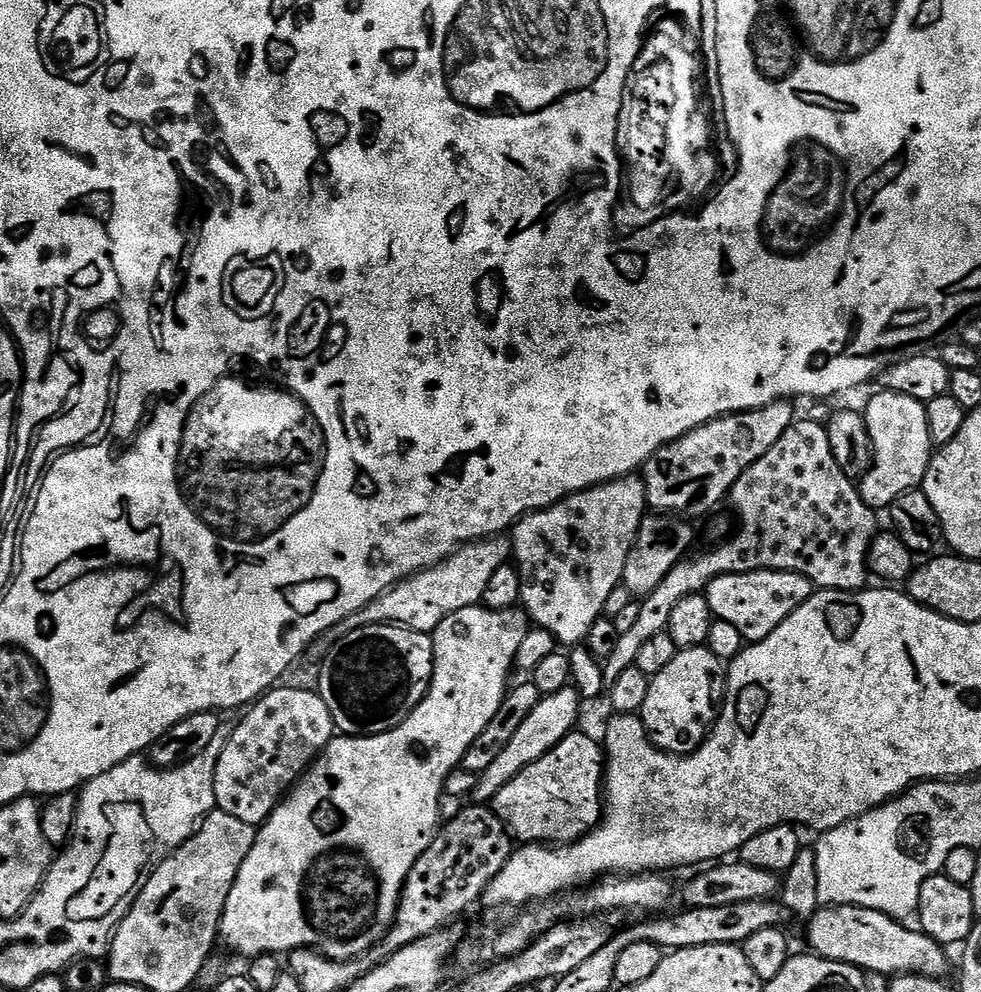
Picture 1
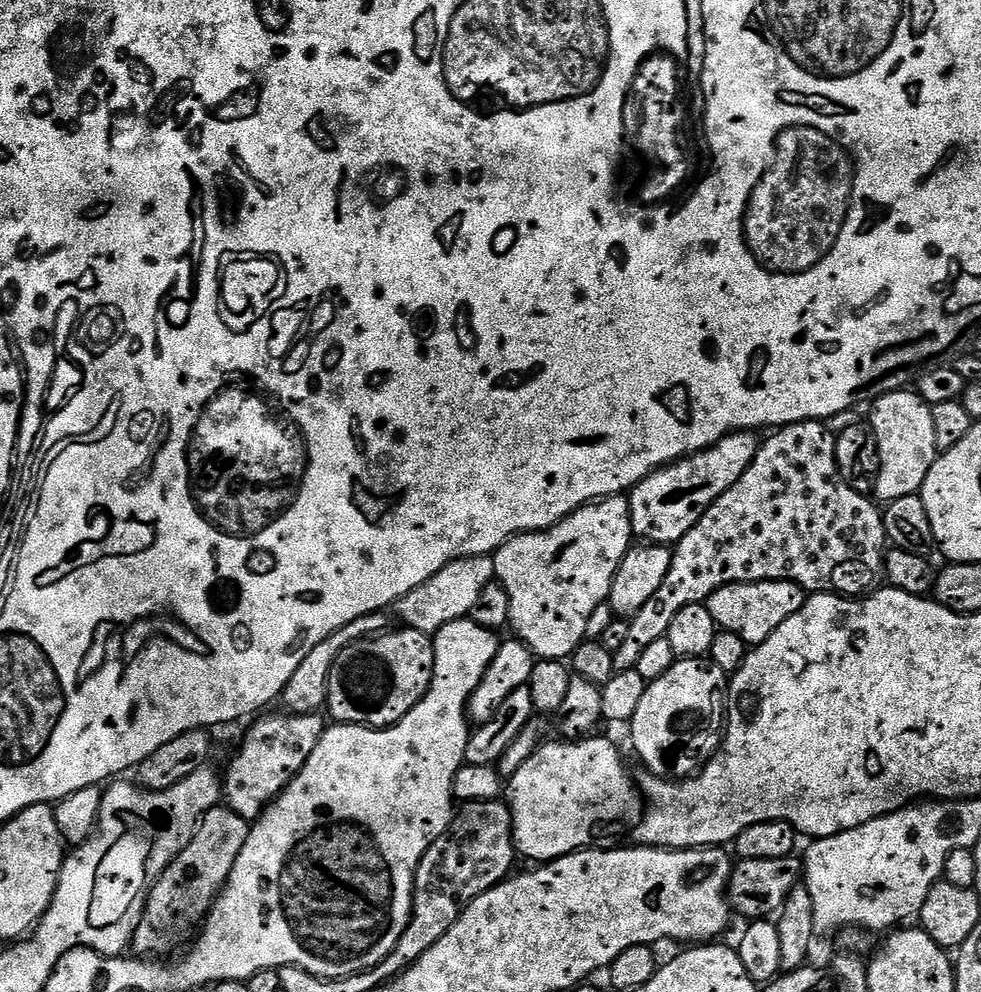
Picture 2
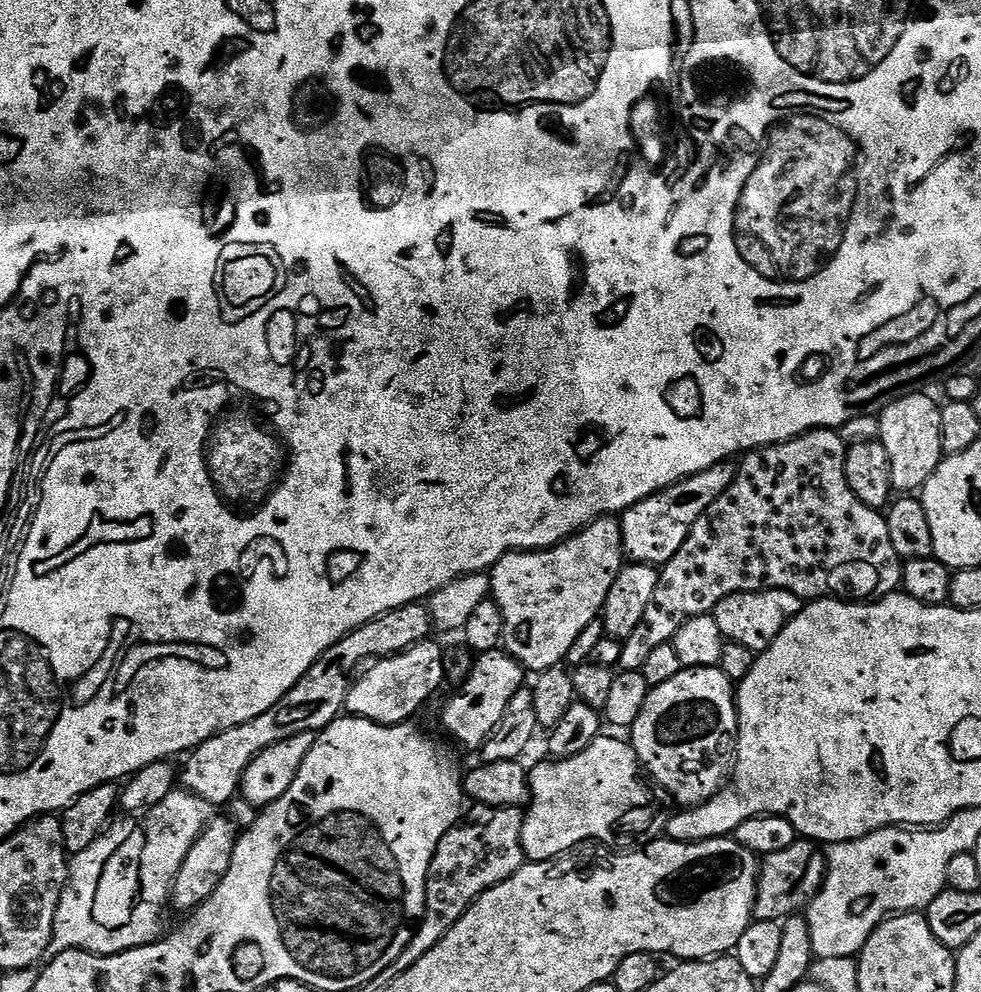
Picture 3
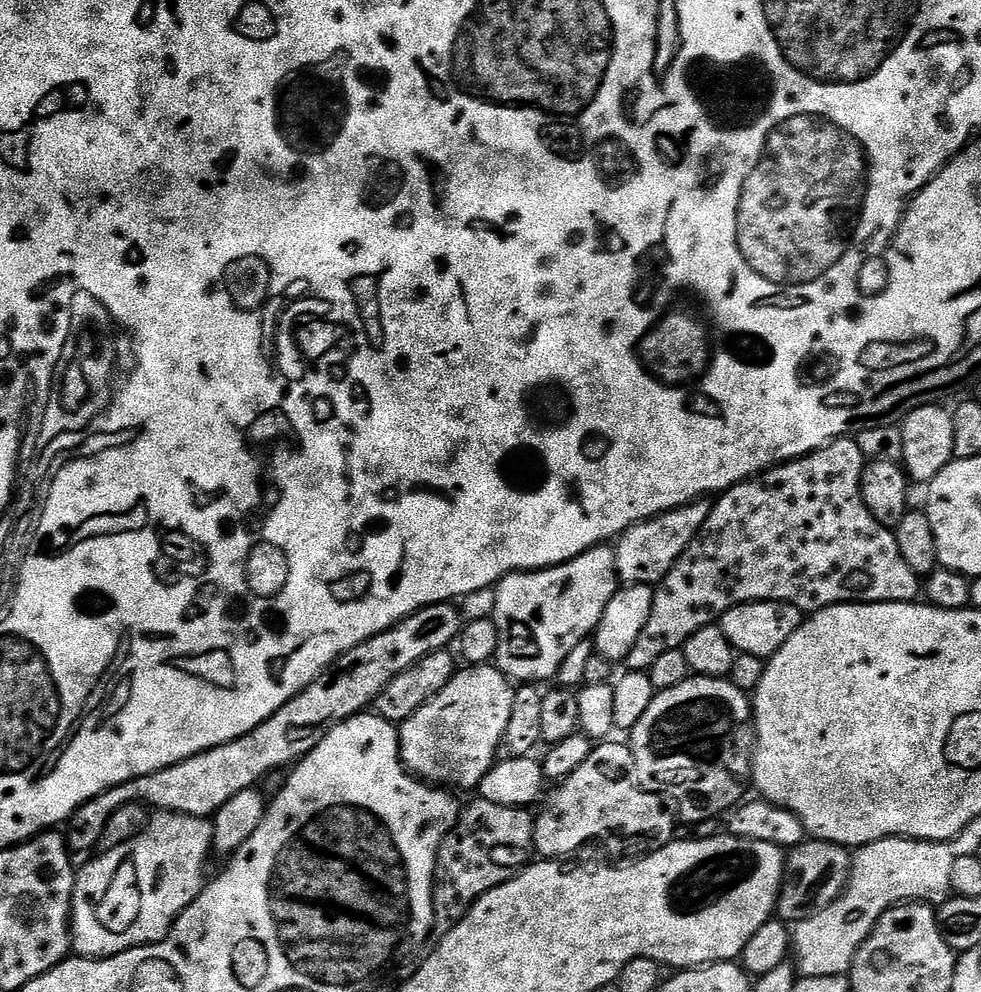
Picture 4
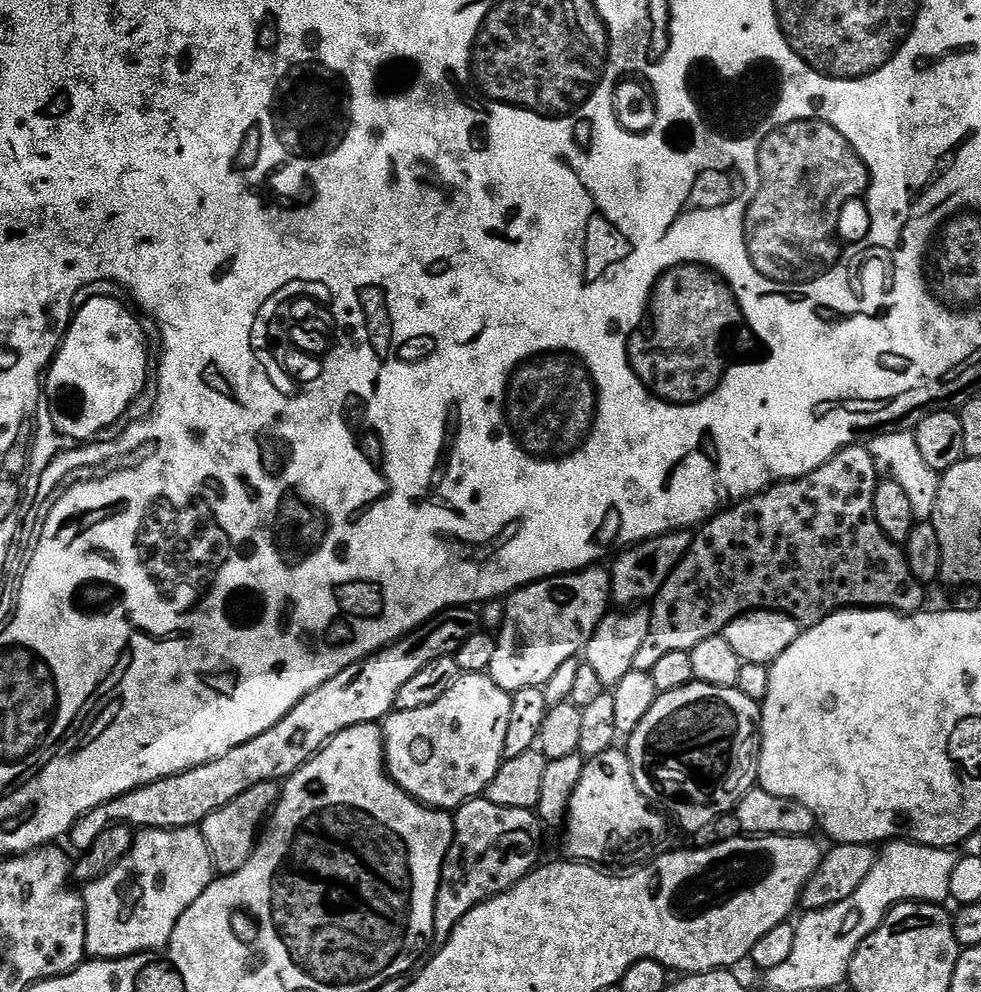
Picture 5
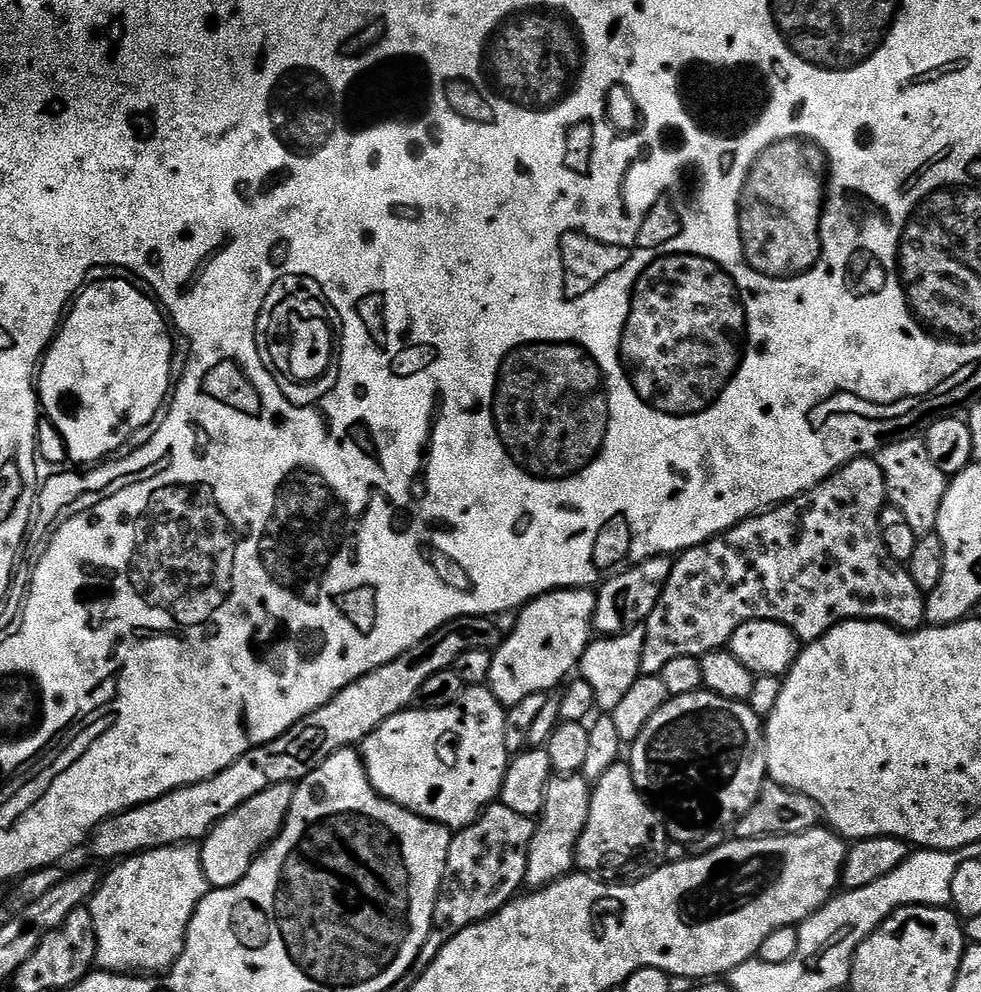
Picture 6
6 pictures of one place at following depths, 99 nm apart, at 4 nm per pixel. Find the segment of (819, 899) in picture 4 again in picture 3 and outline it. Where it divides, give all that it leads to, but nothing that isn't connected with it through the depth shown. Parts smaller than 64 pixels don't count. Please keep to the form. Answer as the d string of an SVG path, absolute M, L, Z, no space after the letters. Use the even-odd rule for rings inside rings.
M798 838L786 850L770 854L760 860L760 881L756 891L756 905L752 911L756 920L783 922L789 916L803 913L820 892L824 876L828 873L828 861L821 845Z

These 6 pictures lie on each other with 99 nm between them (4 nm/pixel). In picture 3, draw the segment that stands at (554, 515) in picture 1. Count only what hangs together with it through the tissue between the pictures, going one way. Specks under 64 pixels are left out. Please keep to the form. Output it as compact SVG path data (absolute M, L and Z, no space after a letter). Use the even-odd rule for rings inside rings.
M603 516L589 528L584 528L575 536L562 541L561 544L555 544L552 548L507 552L490 569L492 581L490 596L502 610L504 619L503 651L532 674L563 665L578 634L582 634L582 630L586 630L586 626L590 626L590 622L594 622L603 613L606 594L610 594L610 586L614 586L614 578L618 578L625 564L620 522L612 516Z

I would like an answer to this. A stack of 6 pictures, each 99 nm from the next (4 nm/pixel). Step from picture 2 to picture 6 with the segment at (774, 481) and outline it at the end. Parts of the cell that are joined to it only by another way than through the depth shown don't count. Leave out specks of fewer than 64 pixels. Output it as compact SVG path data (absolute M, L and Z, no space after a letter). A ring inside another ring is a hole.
M860 456L857 460L852 460L846 466L842 466L833 476L826 478L818 486L798 494L793 500L787 500L784 504L777 504L775 508L757 512L755 516L738 522L733 528L726 530L712 540L707 540L705 544L699 544L679 553L675 557L670 570L670 578L666 582L654 610L642 625L644 645L642 646L641 673L646 676L659 676L662 666L666 666L666 662L671 662L673 658L701 657L708 652L727 649L732 643L734 630L738 630L738 626L751 620L784 624L801 642L811 642L822 638L834 626L847 620L879 620L885 624L891 624L893 628L899 628L901 632L911 632L925 627L925 593L920 592L918 586L914 586L914 578L910 578L907 567L901 561L890 558L890 550L886 550L886 542L882 542L880 515L886 507L887 498L886 482L882 478L882 470L878 470L878 462L872 456Z

